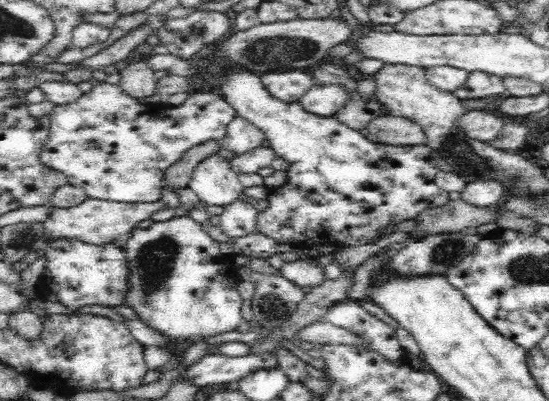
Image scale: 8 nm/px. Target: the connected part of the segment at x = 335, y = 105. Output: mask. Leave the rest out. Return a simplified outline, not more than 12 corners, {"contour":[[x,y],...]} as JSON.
{"contour":[[336,83],[313,85],[299,104],[322,117],[334,116],[350,99]]}

